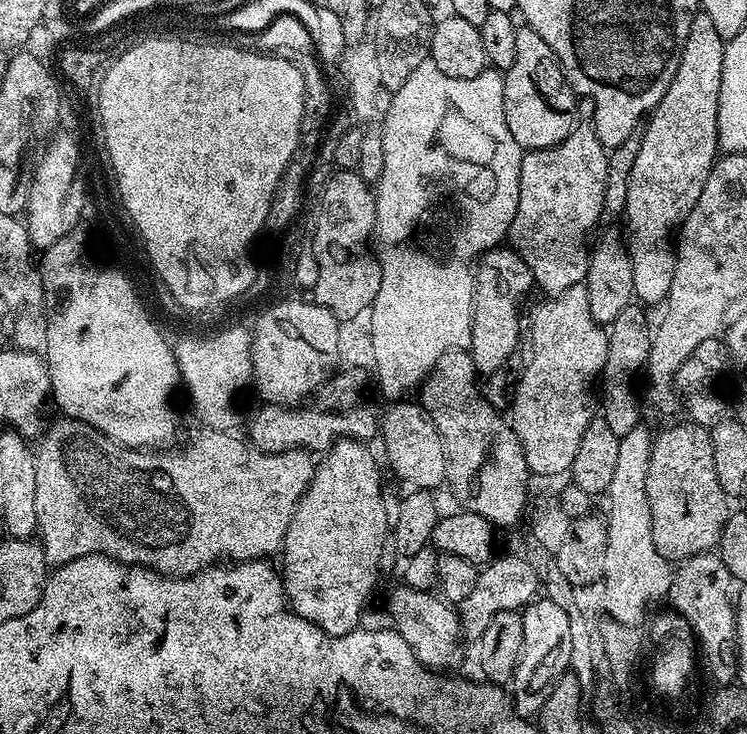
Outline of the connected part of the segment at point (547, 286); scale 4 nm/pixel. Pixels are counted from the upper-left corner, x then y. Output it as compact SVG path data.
M585 96L579 97L576 106L576 115L581 121L572 129L565 140L560 144L555 144L553 148L534 148L525 151L522 158L522 170L520 171L520 193L518 194L518 210L514 214L514 222L508 227L507 239L510 241L510 247L520 255L522 262L526 262L526 266L530 266L530 274L537 289L541 288L544 294L548 296L557 296L566 290L570 290L570 286L575 284L584 284L588 279L588 257L590 255L590 243L588 244L588 231L595 226L604 216L603 199L606 195L607 182L607 164L609 153L602 146L602 142L598 138L598 134L593 130L590 122L594 118L594 102Z

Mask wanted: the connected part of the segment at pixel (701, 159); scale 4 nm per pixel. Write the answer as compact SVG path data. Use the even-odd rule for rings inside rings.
M697 11L694 22L690 22L690 34L686 34L686 46L682 46L678 70L642 128L643 140L630 173L623 215L628 218L628 232L632 235L632 241L627 241L626 247L634 270L634 296L645 305L667 301L676 265L674 237L690 210L694 210L694 202L702 195L702 186L706 186L706 178L710 178L718 159L718 94L722 86L725 43L714 27L714 21L706 13Z

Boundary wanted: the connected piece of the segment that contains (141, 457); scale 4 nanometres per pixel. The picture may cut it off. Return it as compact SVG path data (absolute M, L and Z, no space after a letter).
M61 415L59 419L52 425L49 423L41 431L34 444L36 454L34 478L38 481L38 487L34 490L34 510L38 510L36 519L38 543L44 549L44 557L52 566L70 566L74 558L83 556L109 556L111 560L117 560L119 564L134 564L141 568L151 568L153 572L161 572L163 576L179 578L192 576L204 568L211 568L221 562L263 560L271 557L271 552L279 553L283 549L290 518L294 518L294 510L302 494L306 494L316 473L317 461L313 453L305 449L291 448L285 452L263 452L252 447L247 439L239 440L232 432L219 432L213 428L201 427L197 436L189 438L185 448L172 446L167 450L141 450L116 444L109 436L81 420L72 420L65 415Z

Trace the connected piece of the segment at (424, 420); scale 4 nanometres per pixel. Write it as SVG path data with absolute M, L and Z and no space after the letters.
M389 403L380 416L379 435L384 436L384 452L392 472L412 490L436 490L445 483L448 475L448 456L444 452L444 438L426 415L419 403Z

